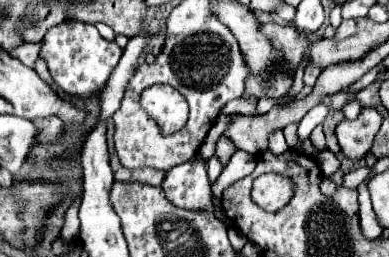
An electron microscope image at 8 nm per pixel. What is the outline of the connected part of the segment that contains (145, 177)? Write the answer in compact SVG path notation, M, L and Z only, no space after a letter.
M125 169L117 171L115 173L115 181L123 181L123 183L143 183L143 185L153 185L153 187L159 187L163 183L163 171L155 171L155 169L139 169L139 171L127 171L125 175Z

